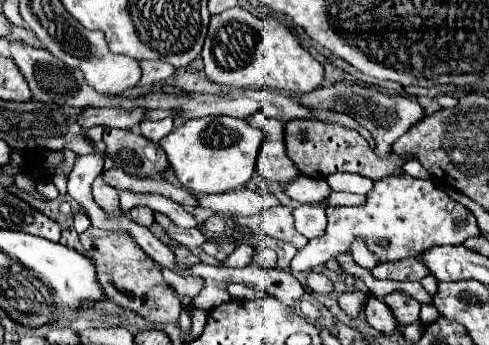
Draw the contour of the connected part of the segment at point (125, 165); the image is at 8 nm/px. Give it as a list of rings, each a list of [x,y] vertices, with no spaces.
[[[105,128],[103,142],[109,158],[127,174],[159,176],[159,172],[169,166],[163,148],[135,130]]]

